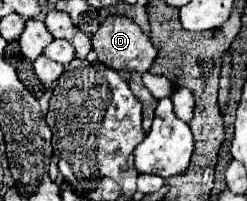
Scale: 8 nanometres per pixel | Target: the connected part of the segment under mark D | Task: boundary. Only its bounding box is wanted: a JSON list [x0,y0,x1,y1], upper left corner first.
[93,16,157,72]

